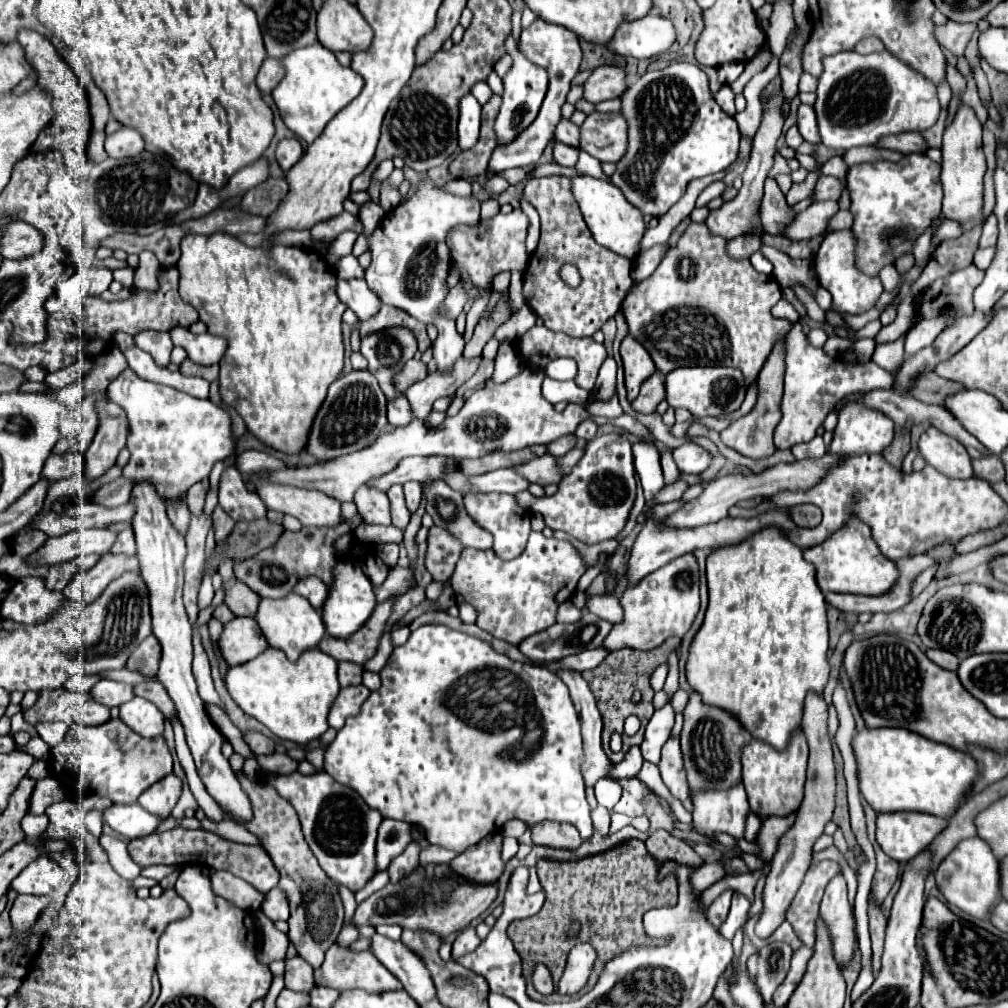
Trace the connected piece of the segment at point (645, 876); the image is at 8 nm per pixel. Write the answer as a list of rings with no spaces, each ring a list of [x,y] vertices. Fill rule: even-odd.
[[[638,838],[624,840],[622,844],[598,852],[592,856],[584,856],[574,862],[558,862],[548,858],[538,858],[538,878],[542,884],[542,890],[546,894],[544,906],[538,914],[514,920],[508,926],[508,936],[514,942],[516,952],[522,958],[522,974],[526,978],[526,992],[534,1000],[542,1002],[562,1002],[570,1000],[572,996],[562,996],[558,992],[558,982],[566,966],[568,952],[580,944],[588,942],[594,946],[598,958],[596,966],[586,982],[588,988],[592,988],[598,980],[598,974],[612,956],[624,952],[632,944],[644,944],[648,942],[648,936],[642,928],[642,916],[644,912],[660,906],[674,906],[678,900],[678,884],[676,876],[668,876],[668,882],[658,882],[658,874],[666,862],[658,862],[650,852],[646,850],[644,842]],[[578,920],[582,924],[582,930],[578,938],[566,940],[562,938],[566,926]],[[536,962],[544,962],[552,970],[554,978],[554,992],[550,996],[538,994],[532,986],[532,966]]]

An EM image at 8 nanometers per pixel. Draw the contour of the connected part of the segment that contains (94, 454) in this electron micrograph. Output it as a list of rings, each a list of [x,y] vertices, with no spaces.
[[[106,400],[98,406],[100,410],[100,426],[98,432],[86,450],[86,480],[94,482],[104,476],[110,466],[116,464],[118,452],[126,446],[128,436],[128,420],[120,406]]]

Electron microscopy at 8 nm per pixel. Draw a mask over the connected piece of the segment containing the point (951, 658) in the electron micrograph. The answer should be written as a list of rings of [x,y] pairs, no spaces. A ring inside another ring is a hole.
[[[926,650],[926,656],[944,670],[958,670],[960,660],[948,650]]]

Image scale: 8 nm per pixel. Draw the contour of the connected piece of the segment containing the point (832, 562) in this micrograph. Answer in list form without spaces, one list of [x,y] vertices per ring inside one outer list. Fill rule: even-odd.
[[[850,514],[846,524],[832,532],[822,544],[806,548],[804,558],[816,566],[816,582],[822,592],[848,592],[878,596],[892,588],[898,578],[896,564],[880,554],[874,546],[872,530],[856,514]]]

